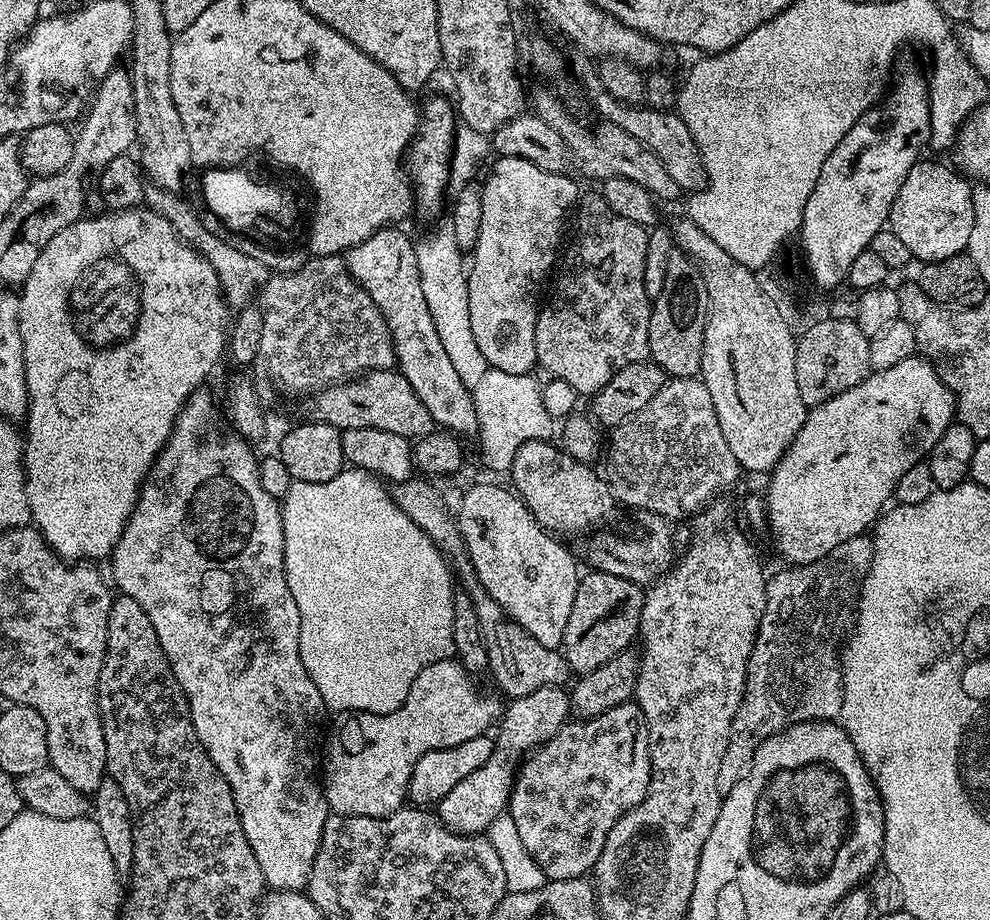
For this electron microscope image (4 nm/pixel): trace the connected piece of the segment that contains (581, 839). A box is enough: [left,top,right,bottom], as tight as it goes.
[506,702,651,880]

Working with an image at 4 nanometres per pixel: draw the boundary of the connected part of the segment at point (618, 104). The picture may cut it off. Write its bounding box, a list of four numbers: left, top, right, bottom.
[596,90,708,194]

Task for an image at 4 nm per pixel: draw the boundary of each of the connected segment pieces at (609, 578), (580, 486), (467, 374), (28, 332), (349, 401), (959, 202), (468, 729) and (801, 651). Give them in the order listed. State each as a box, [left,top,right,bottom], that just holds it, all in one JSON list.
[[562,570,645,673],[510,440,614,534],[415,218,489,385],[19,206,230,562],[312,368,434,442],[888,160,974,261],[322,659,502,816],[718,534,872,794]]

